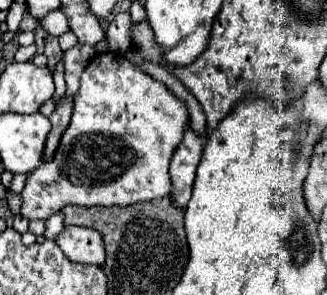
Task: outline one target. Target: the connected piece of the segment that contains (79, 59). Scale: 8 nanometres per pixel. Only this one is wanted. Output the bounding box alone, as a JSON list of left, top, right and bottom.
[64,45,96,99]

